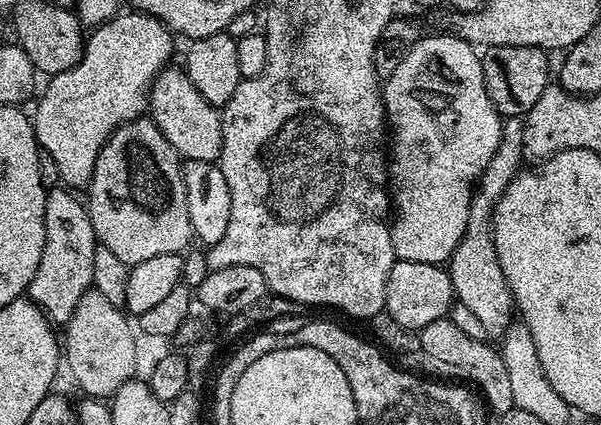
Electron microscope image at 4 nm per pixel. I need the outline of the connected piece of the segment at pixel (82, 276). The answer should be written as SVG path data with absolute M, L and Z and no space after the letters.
M50 188L46 192L44 204L44 228L46 239L40 256L40 264L36 268L36 276L32 276L28 297L35 302L50 319L51 323L64 324L76 312L76 304L80 304L80 296L94 284L92 276L92 256L96 239L90 211L73 198L66 188Z

